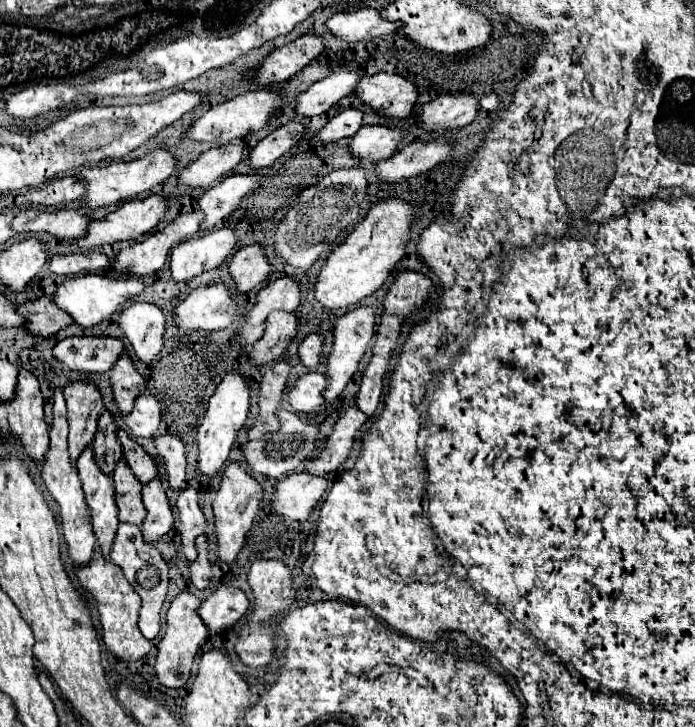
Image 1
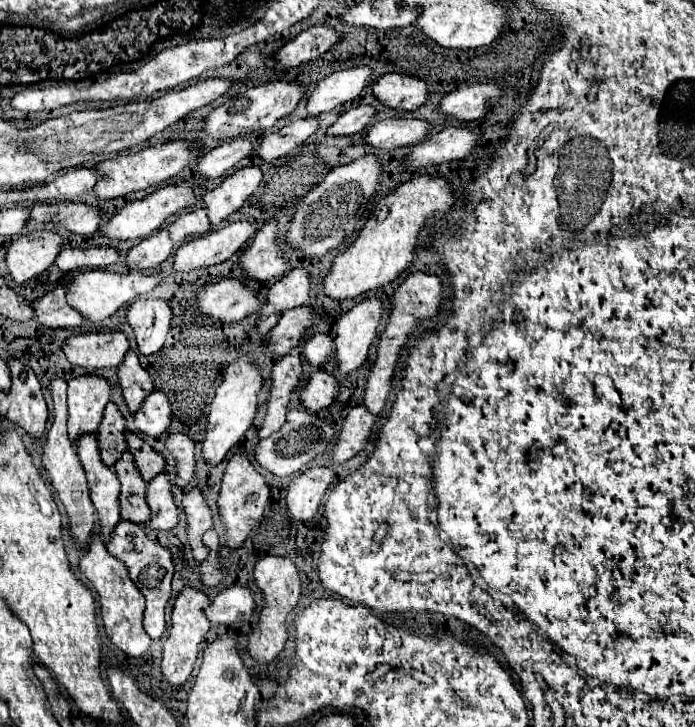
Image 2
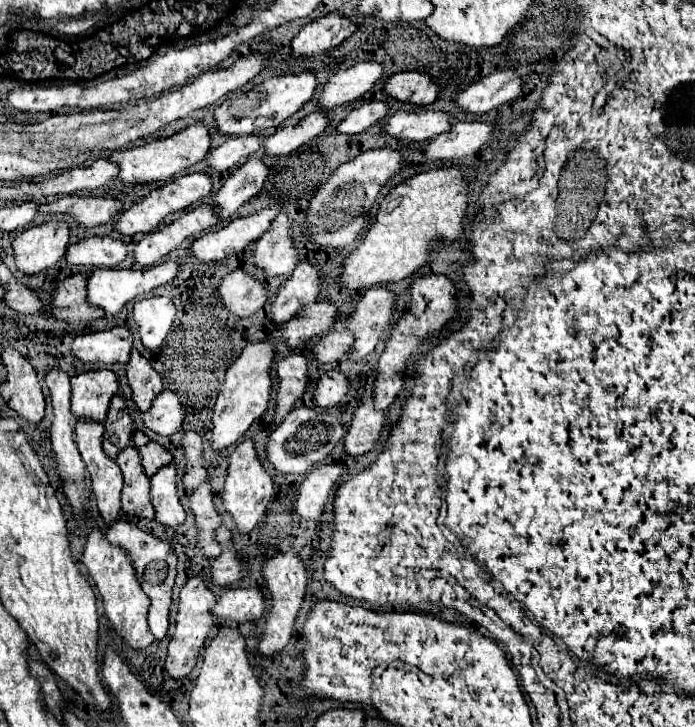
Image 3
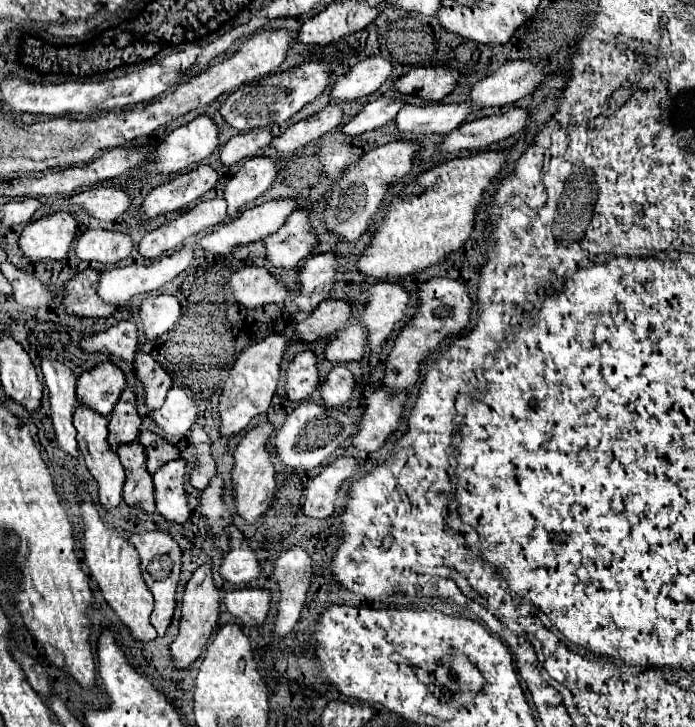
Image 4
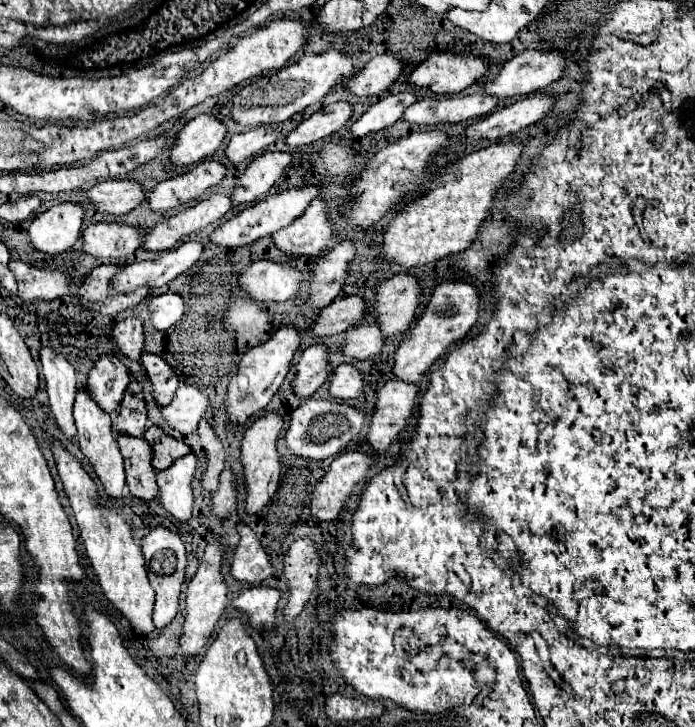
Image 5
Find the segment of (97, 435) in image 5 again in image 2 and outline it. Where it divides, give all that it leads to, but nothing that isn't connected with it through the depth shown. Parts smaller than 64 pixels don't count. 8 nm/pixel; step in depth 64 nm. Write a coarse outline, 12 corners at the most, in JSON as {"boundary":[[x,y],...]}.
{"boundary":[[94,434],[78,440],[90,500],[108,544],[120,520],[118,476],[102,466]]}

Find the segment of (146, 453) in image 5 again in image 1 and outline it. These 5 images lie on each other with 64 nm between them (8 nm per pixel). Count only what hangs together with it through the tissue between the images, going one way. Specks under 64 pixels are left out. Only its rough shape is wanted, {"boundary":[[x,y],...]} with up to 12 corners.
{"boundary":[[124,460],[114,470],[118,520],[142,526],[142,484]]}

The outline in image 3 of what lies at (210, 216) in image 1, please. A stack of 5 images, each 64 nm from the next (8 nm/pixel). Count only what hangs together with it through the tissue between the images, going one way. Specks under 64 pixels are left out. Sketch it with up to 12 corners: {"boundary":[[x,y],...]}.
{"boundary":[[250,158],[212,194],[218,218],[228,220],[256,196],[268,168]]}

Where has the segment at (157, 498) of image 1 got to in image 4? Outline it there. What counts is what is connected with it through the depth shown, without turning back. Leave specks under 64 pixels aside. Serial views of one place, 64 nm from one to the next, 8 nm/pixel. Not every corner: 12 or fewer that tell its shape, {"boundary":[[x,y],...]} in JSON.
{"boundary":[[186,460],[152,474],[156,510],[168,522],[190,518]]}

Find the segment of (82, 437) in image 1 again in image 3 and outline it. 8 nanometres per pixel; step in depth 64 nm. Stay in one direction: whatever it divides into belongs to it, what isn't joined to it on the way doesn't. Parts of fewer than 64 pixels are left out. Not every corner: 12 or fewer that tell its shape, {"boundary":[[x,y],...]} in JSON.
{"boundary":[[112,370],[70,380],[76,420],[102,422],[118,392]]}

